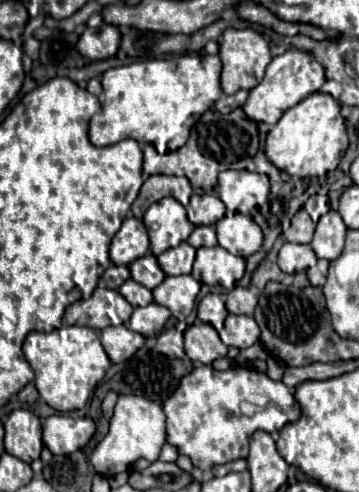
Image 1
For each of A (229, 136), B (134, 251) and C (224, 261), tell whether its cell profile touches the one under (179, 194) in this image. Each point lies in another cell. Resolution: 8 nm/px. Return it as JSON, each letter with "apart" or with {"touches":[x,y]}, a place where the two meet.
{"A":{"touches":[180,175]},"B":{"touches":[135,217]},"C":"apart"}

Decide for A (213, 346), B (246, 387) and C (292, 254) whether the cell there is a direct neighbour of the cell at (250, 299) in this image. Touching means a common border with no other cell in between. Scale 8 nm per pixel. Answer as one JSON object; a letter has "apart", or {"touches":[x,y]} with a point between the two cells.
{"A":"apart","B":"apart","C":"apart"}

